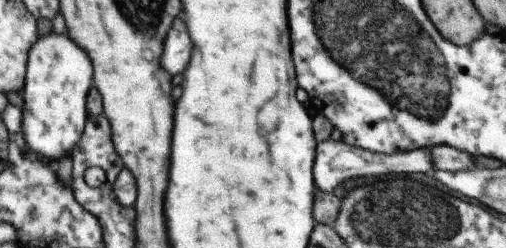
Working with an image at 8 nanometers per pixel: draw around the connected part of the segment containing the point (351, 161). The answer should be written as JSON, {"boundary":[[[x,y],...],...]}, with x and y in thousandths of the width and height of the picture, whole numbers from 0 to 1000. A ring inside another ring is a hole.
{"boundary":[[[656,565],[626,577],[625,641],[621,641],[621,730],[628,762],[638,774],[656,774],[684,722],[700,714],[751,714],[763,698],[842,698],[854,706],[860,698],[856,657],[850,633],[848,597],[830,597],[828,605],[810,605],[804,613],[779,613],[771,625],[757,617],[735,617],[725,601],[706,597],[684,577],[680,565]]]}

